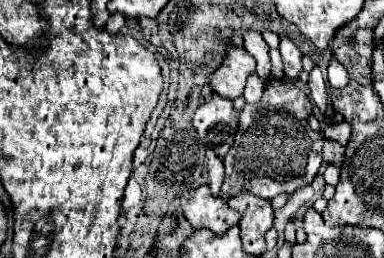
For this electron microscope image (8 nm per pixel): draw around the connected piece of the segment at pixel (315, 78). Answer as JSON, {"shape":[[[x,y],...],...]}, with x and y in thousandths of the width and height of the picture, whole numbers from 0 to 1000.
{"shape":[[[818,256],[818,264],[813,264],[802,333],[807,333],[807,380],[813,380],[813,395],[828,411],[833,442],[865,442],[859,419],[854,419],[854,341],[849,341],[849,318],[844,318],[844,302],[839,302],[833,256]]]}

